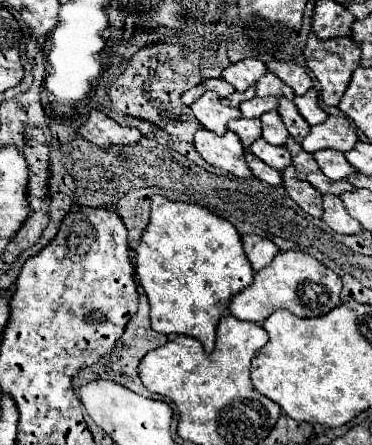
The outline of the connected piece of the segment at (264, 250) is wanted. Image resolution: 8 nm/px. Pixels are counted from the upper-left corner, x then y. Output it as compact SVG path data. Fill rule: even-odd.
M245 235L243 247L245 247L245 253L251 261L253 271L261 271L263 267L267 267L275 259L275 255L279 253L279 249L273 241L261 239L259 235Z

